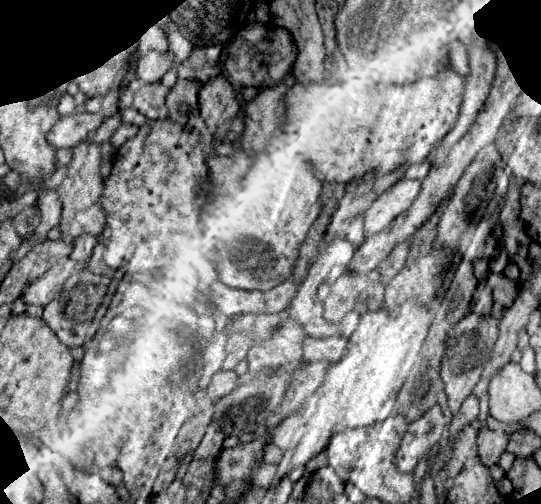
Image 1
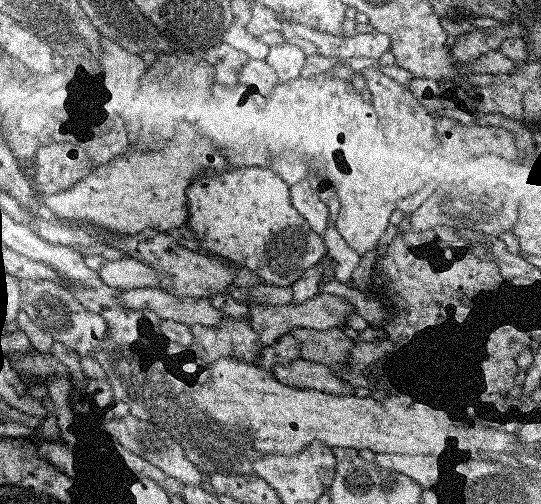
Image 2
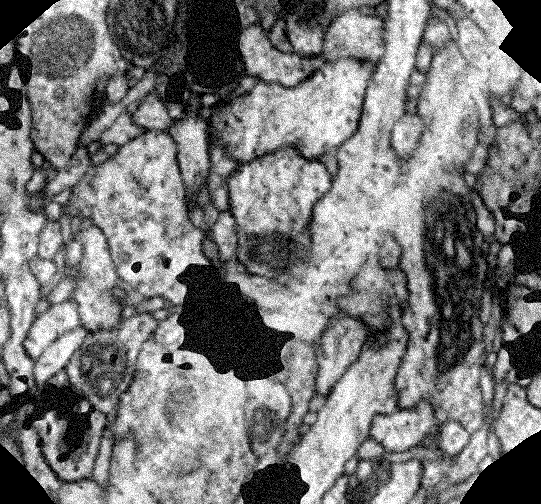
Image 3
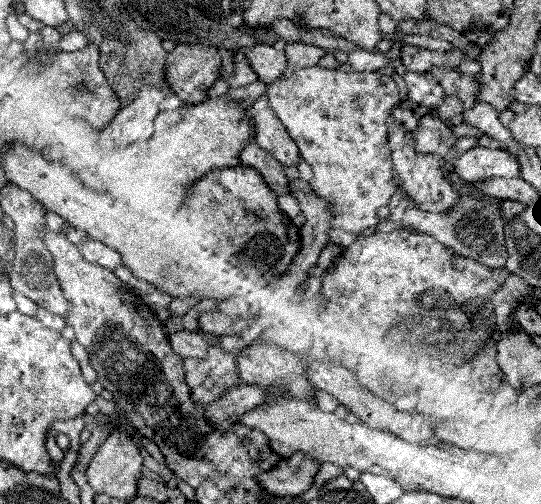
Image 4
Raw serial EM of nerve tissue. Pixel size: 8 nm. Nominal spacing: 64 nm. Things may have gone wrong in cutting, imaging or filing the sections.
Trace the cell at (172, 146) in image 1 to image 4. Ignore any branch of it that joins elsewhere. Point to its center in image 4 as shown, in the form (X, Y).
(340, 119)

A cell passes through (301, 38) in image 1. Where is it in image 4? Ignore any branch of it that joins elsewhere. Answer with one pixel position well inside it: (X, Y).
(133, 123)

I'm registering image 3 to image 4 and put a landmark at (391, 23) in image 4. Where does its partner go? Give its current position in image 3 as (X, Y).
(32, 161)

